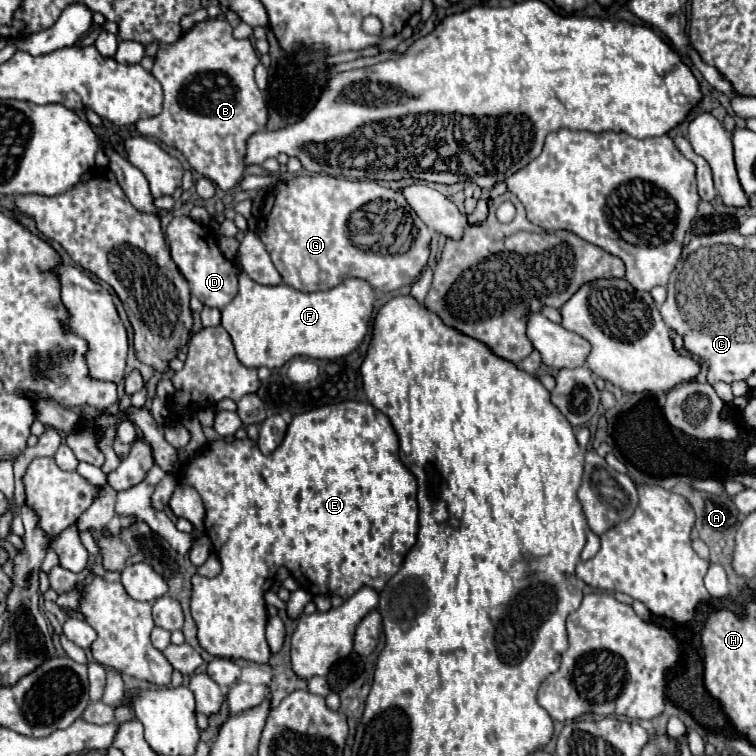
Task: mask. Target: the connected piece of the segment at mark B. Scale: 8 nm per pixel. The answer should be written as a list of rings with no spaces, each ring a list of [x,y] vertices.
[[[224,18],[194,24],[176,44],[158,48],[152,76],[164,90],[164,108],[158,116],[138,120],[136,130],[178,148],[198,174],[222,190],[234,188],[244,172],[246,138],[268,124],[266,100],[254,80],[258,62],[252,42],[236,40]]]

